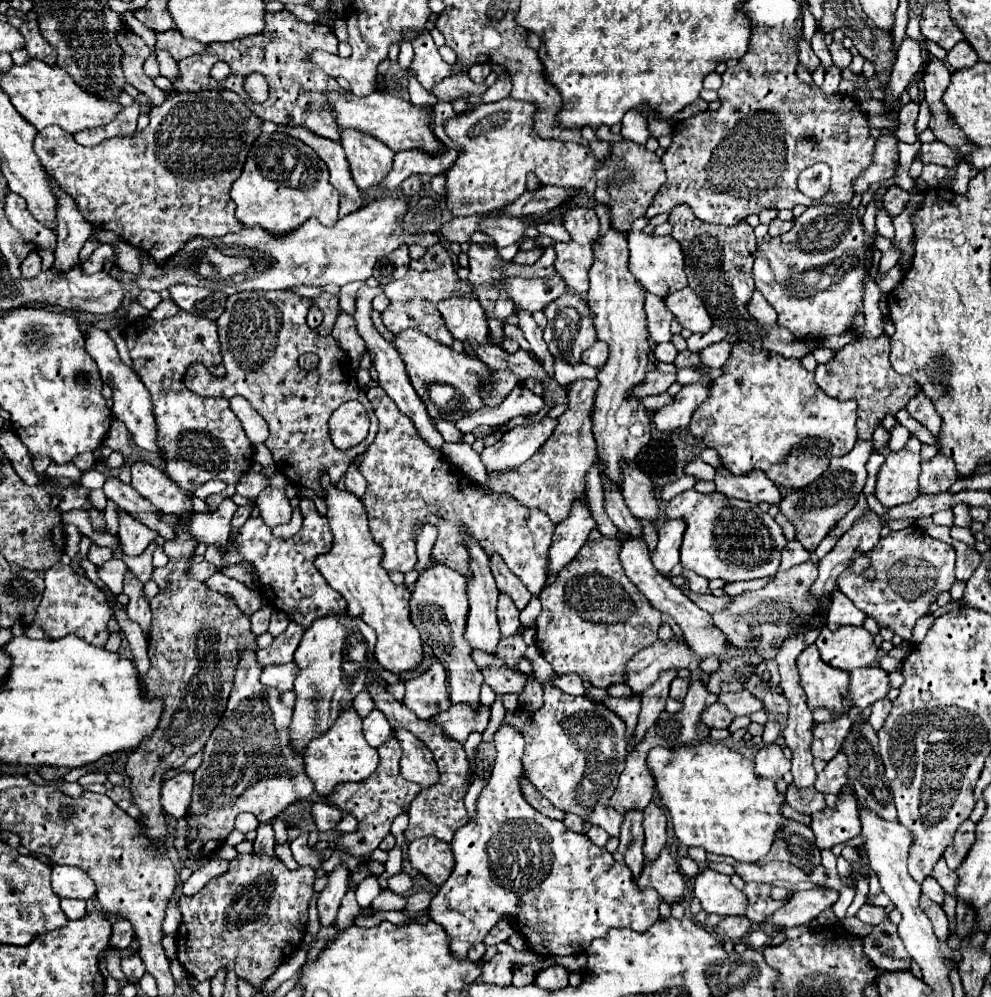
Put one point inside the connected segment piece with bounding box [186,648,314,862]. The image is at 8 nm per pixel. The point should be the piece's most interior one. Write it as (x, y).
(248, 766)

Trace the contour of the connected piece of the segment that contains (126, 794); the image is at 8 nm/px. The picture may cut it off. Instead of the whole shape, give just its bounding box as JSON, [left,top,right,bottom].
[106,786,132,804]

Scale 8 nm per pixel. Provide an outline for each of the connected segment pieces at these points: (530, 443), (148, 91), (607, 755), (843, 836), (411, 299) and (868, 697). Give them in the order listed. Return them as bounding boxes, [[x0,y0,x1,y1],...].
[[482,416,556,472],[118,24,166,106],[502,646,628,836],[812,794,860,850],[382,244,476,346],[850,666,890,708]]

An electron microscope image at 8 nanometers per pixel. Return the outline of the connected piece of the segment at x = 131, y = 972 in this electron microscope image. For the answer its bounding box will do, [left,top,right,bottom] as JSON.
[122,954,146,980]

